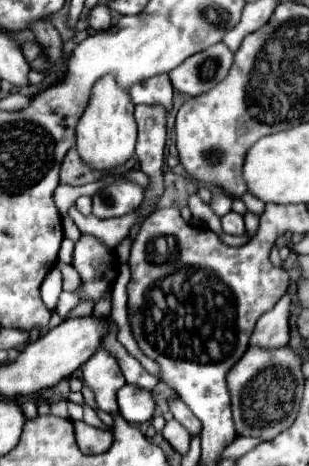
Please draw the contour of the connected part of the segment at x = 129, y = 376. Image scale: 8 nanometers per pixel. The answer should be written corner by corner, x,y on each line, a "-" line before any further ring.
116,325
110,327
110,333
106,335
102,347
104,347
104,349
110,349
110,351
116,355
116,359
118,359
118,363
120,363
120,369
122,369
128,385
134,385
134,387
140,387
140,389
146,389
146,391
152,391
152,389
156,387
158,379
152,377
152,375
150,375
134,357
130,357
128,351
118,343
118,339
116,339

